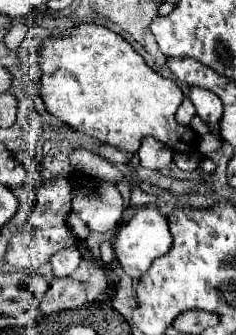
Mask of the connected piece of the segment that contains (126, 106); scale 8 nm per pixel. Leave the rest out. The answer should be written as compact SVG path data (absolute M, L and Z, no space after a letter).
M81 23L73 35L47 37L39 47L41 99L47 113L71 129L103 143L137 153L143 137L155 137L173 151L197 151L197 133L175 121L183 93L175 81L157 75L117 33L95 23Z

